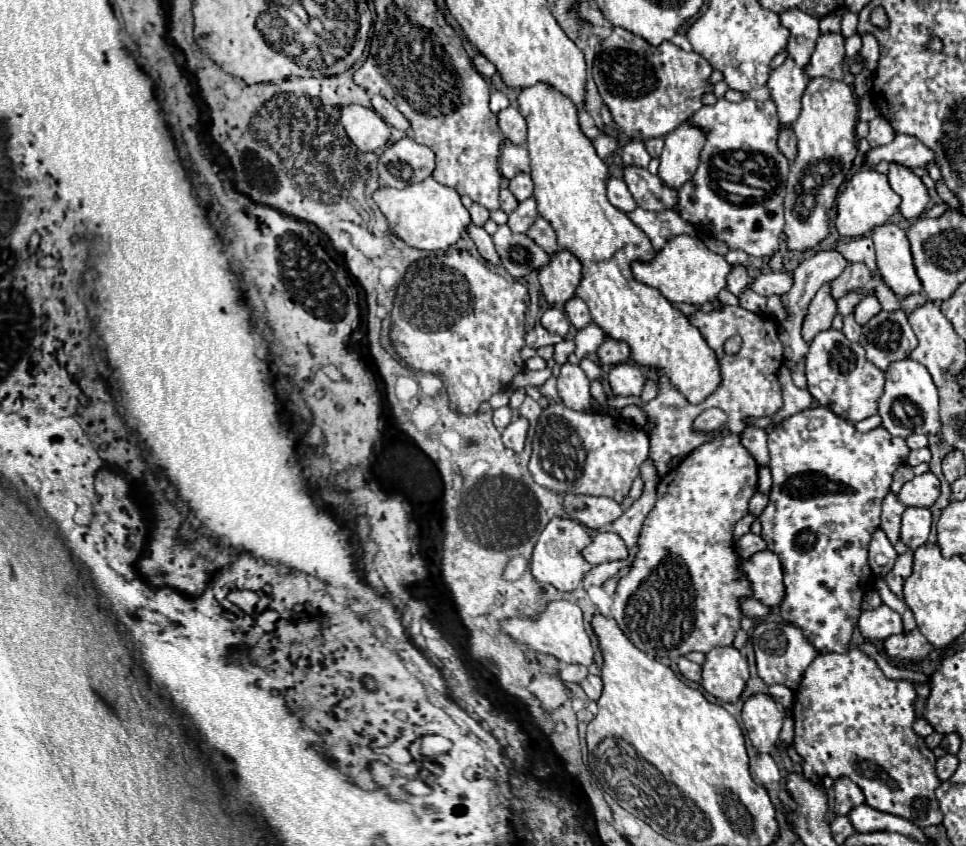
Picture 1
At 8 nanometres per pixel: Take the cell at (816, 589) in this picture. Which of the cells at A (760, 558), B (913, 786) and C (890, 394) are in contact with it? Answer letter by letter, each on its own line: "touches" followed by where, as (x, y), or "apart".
A: touches (782, 574)
B: touches (836, 652)
C: touches (891, 433)

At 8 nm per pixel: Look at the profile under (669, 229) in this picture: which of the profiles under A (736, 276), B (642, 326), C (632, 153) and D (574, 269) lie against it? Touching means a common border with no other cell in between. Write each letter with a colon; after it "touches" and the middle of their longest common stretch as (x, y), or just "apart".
A: apart
B: touches (642, 231)
C: apart
D: apart

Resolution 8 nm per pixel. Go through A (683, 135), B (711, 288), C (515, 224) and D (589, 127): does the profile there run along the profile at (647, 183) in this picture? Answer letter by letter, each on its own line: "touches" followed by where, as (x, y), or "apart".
A: touches (664, 184)
B: apart
C: apart
D: apart

